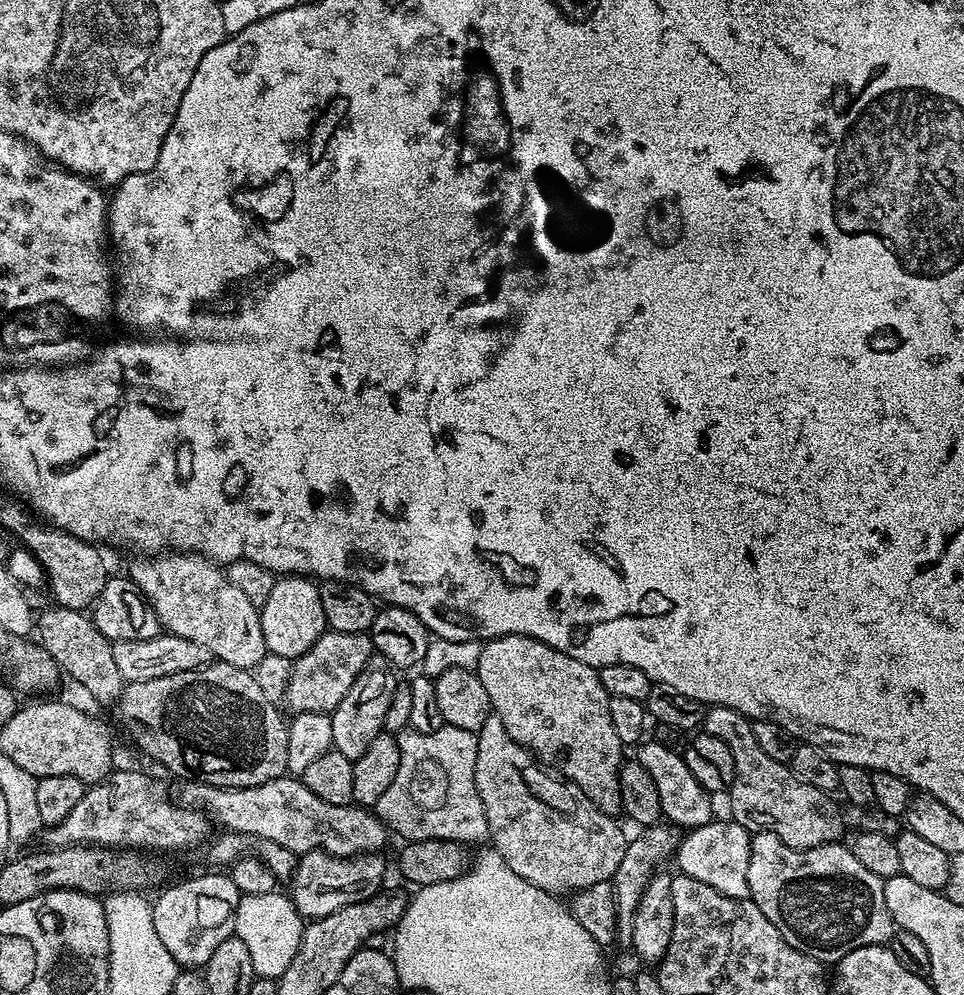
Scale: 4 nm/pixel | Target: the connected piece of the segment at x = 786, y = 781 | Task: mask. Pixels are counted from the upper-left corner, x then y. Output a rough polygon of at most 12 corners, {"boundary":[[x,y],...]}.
{"boundary":[[713,707],[703,731],[734,758],[733,821],[792,849],[835,843],[839,805]]}

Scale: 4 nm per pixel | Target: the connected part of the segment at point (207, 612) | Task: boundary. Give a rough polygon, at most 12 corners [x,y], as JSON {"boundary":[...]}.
{"boundary":[[186,552],[126,569],[165,633],[251,670],[260,610]]}

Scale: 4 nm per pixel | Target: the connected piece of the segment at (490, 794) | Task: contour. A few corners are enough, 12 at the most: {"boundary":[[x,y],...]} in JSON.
{"boundary":[[493,714],[474,782],[490,844],[550,894],[611,881],[626,835]]}

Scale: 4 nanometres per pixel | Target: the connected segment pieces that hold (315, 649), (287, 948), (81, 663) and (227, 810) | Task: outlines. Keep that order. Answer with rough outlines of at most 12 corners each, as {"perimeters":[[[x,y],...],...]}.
{"perimeters":[[[326,630],[296,657],[293,713],[332,711],[372,661],[368,632]],[[277,890],[241,895],[235,936],[253,973],[278,978],[306,927]],[[51,606],[38,643],[100,704],[117,699],[110,642],[91,615]],[[288,774],[262,786],[185,784],[221,829],[297,854],[376,854],[367,807],[322,802]]]}

